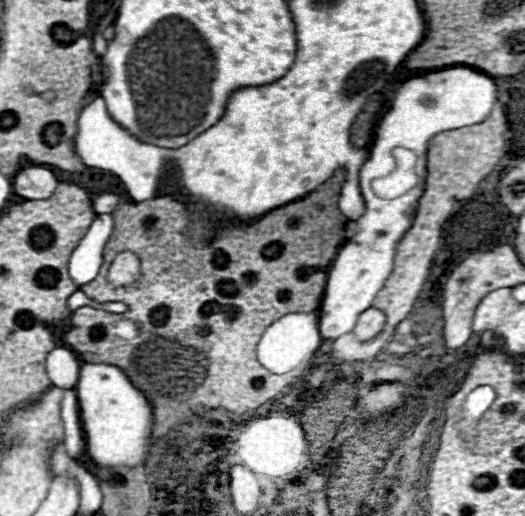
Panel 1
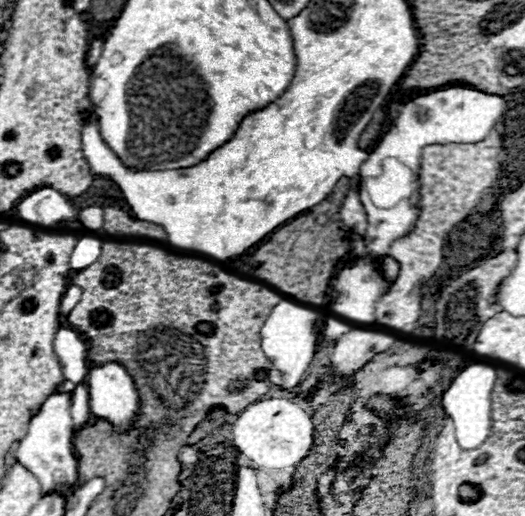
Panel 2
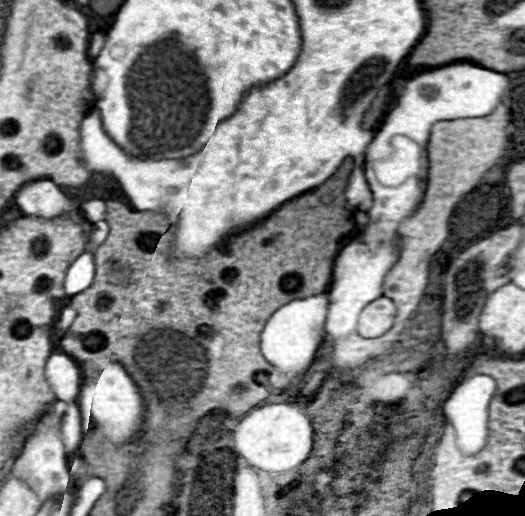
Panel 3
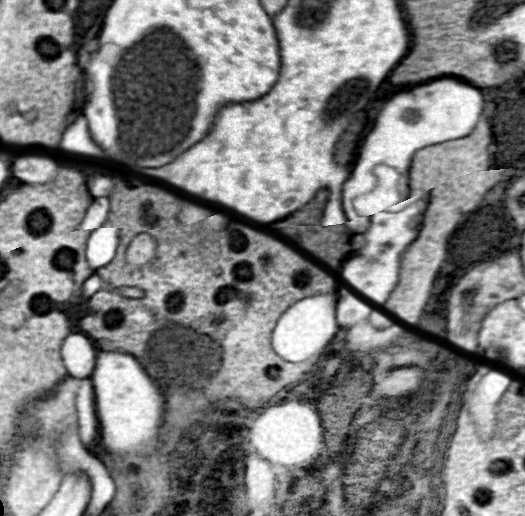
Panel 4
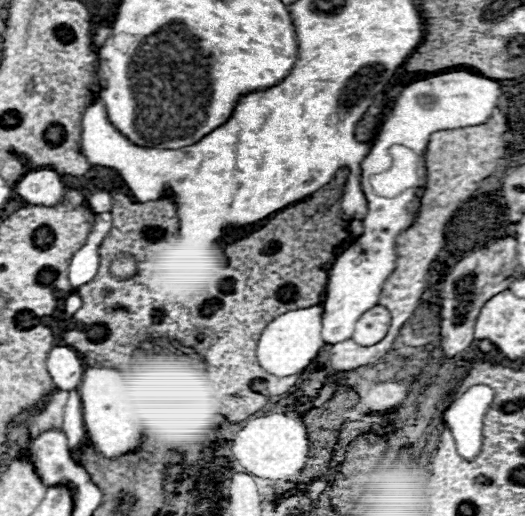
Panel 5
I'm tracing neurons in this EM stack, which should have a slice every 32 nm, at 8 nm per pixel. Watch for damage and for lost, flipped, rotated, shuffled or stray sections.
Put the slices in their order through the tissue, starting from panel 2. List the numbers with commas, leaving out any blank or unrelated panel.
2, 3, 5, 4, 1

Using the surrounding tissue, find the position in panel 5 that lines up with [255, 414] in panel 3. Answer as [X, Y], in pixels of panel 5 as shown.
[252, 423]

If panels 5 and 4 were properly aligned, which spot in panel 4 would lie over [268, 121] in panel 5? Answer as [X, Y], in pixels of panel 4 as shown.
[251, 138]

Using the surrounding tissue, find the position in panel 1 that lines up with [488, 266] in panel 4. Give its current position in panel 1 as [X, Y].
[483, 254]

